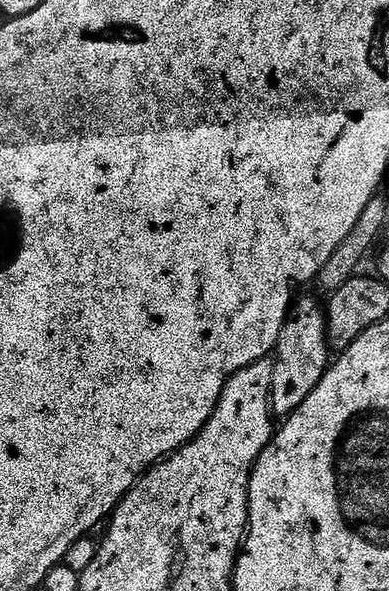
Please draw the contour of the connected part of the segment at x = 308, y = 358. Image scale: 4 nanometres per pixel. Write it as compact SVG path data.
M301 297L297 298L296 304L291 308L272 354L274 370L270 412L278 419L285 419L297 411L300 403L304 403L304 399L308 399L308 395L316 391L316 383L324 379L332 364L332 353L326 339L326 310L323 302Z

